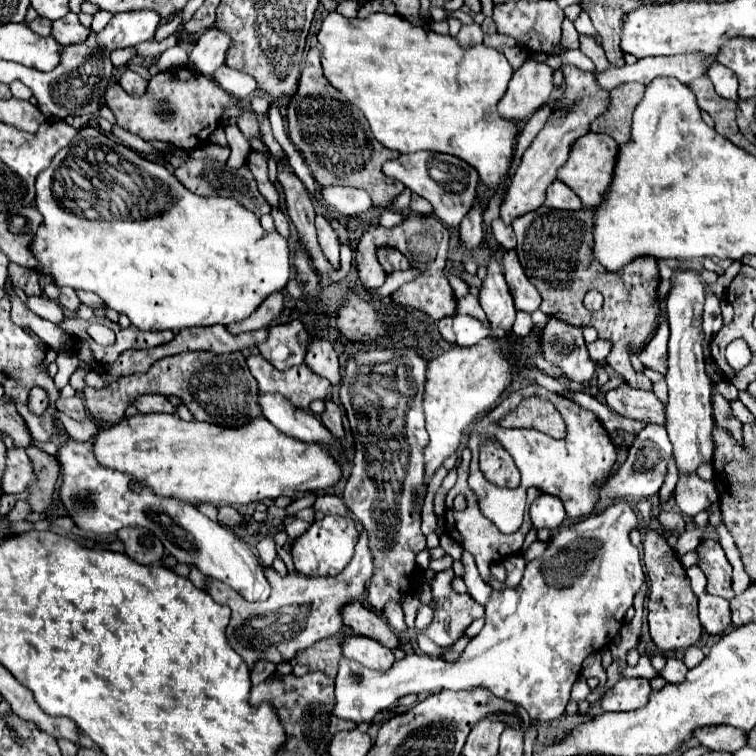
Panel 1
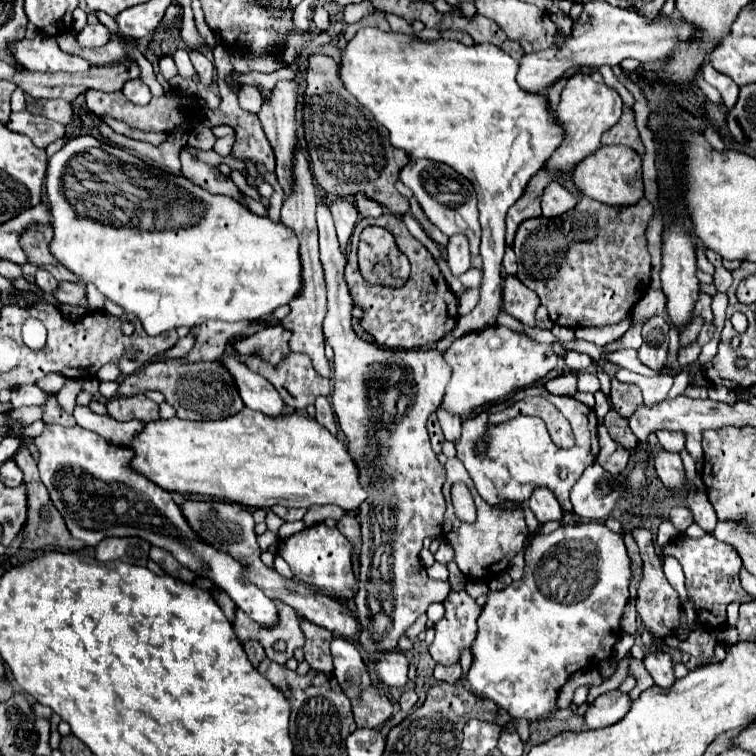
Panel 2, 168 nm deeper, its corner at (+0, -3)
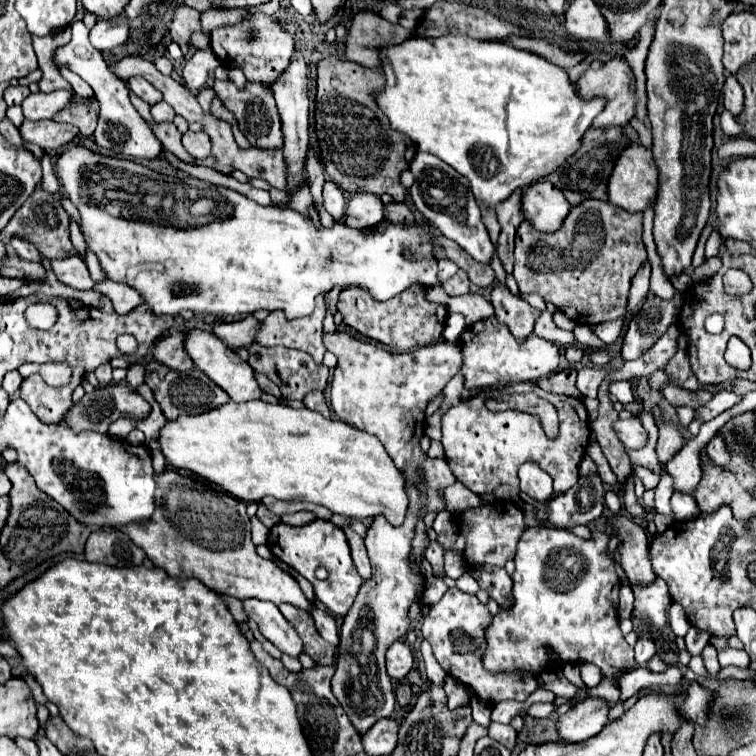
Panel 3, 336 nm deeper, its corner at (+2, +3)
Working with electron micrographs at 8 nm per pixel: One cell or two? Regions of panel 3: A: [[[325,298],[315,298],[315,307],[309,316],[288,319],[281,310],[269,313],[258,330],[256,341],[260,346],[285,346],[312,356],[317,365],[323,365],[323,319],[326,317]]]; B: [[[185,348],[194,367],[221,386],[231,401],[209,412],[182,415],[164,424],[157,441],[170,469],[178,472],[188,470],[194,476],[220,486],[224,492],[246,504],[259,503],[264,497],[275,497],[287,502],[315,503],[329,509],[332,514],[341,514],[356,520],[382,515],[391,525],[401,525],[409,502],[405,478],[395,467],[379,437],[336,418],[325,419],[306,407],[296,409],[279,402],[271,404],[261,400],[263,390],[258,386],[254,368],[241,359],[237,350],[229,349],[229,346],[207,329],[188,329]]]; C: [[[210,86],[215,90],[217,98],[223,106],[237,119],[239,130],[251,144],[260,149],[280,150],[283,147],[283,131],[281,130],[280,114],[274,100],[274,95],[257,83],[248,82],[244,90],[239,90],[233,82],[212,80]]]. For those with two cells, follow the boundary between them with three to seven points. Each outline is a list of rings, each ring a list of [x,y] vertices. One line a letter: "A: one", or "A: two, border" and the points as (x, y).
A: one
B: two, border (260, 399), (254, 398), (241, 402), (231, 401)
C: one

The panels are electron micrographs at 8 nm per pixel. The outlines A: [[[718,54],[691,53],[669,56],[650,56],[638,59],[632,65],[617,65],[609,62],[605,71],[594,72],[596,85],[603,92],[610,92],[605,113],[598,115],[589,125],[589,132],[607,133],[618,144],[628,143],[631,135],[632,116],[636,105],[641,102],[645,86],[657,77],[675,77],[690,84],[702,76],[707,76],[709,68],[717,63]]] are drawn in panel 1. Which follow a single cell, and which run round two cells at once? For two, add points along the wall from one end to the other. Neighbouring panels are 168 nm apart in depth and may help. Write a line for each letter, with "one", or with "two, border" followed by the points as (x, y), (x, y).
A: two, border (644, 86), (641, 83), (631, 81), (619, 84), (609, 91)

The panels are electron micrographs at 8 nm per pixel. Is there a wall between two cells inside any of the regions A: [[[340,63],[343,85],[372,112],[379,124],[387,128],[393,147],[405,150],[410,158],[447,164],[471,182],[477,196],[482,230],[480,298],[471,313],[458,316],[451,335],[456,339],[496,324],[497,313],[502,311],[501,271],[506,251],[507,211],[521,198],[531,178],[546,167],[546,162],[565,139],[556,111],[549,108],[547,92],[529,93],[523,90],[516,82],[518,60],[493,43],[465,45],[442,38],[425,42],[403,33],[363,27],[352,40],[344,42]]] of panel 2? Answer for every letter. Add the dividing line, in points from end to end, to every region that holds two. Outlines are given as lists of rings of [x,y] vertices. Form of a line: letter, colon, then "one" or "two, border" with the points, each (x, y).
A: one

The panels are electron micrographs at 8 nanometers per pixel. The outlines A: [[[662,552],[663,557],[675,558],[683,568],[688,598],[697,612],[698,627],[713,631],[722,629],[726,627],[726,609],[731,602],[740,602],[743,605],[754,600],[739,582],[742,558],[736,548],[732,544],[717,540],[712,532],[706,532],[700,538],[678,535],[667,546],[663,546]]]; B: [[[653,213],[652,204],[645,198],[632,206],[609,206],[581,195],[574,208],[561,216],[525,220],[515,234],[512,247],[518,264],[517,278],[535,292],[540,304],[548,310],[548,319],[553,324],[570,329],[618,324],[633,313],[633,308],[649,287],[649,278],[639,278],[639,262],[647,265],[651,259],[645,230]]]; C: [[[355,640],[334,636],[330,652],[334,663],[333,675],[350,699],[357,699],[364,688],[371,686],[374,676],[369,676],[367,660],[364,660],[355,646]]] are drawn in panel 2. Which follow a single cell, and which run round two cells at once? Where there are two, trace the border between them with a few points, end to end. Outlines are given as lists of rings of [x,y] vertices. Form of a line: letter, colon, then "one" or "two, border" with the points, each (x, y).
A: one
B: one
C: one

